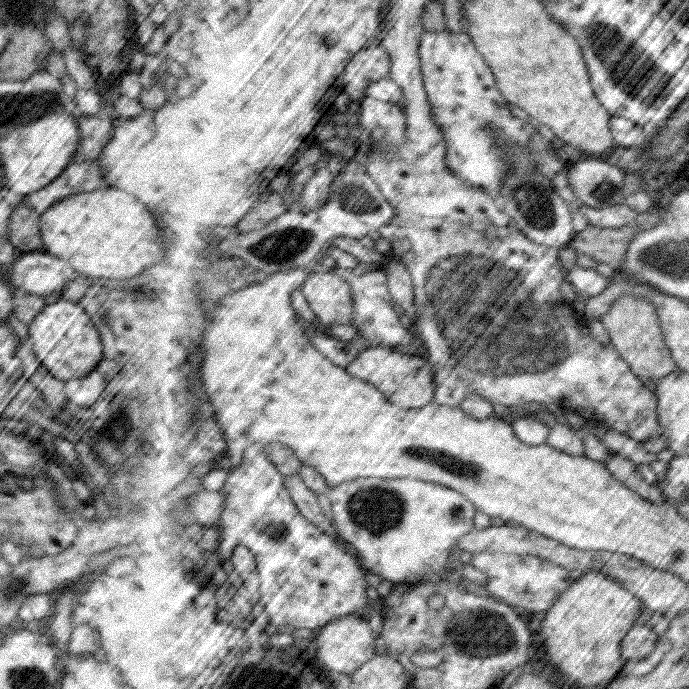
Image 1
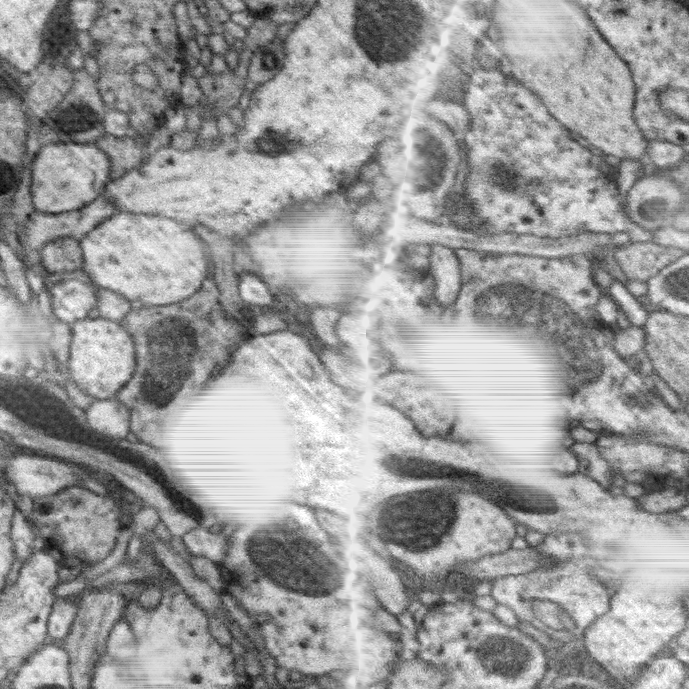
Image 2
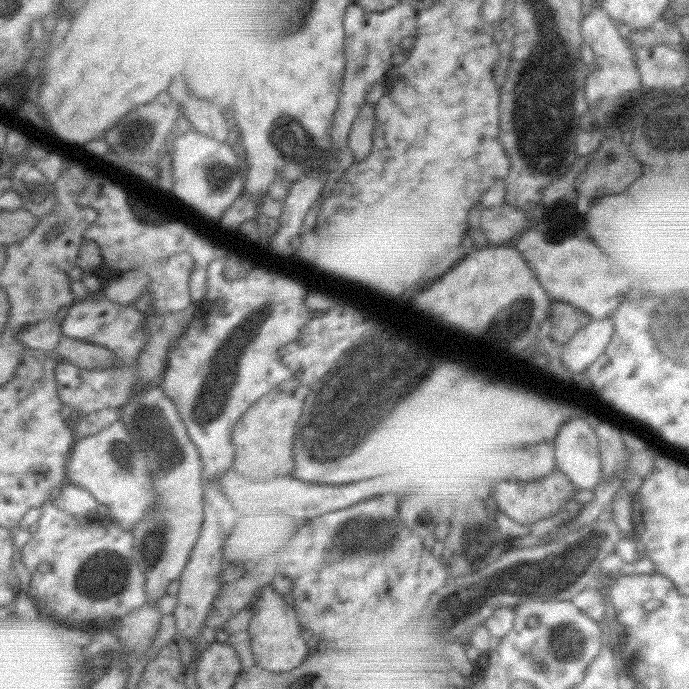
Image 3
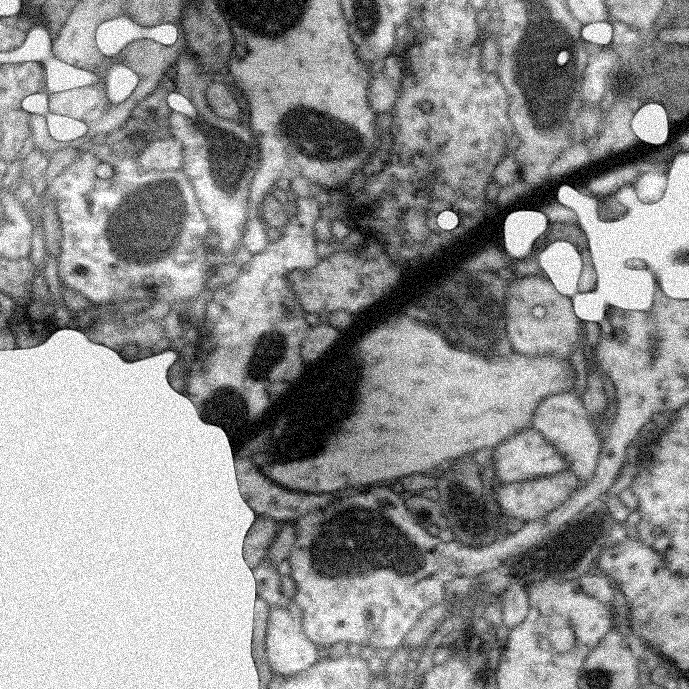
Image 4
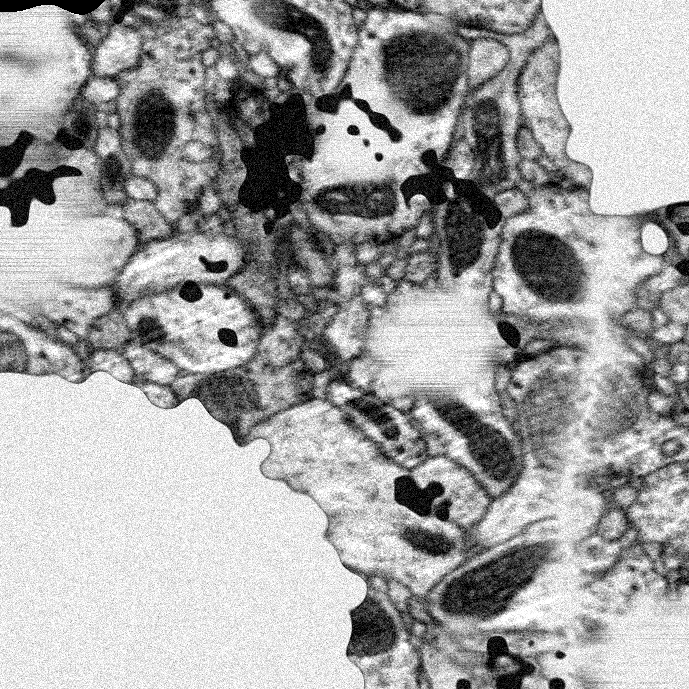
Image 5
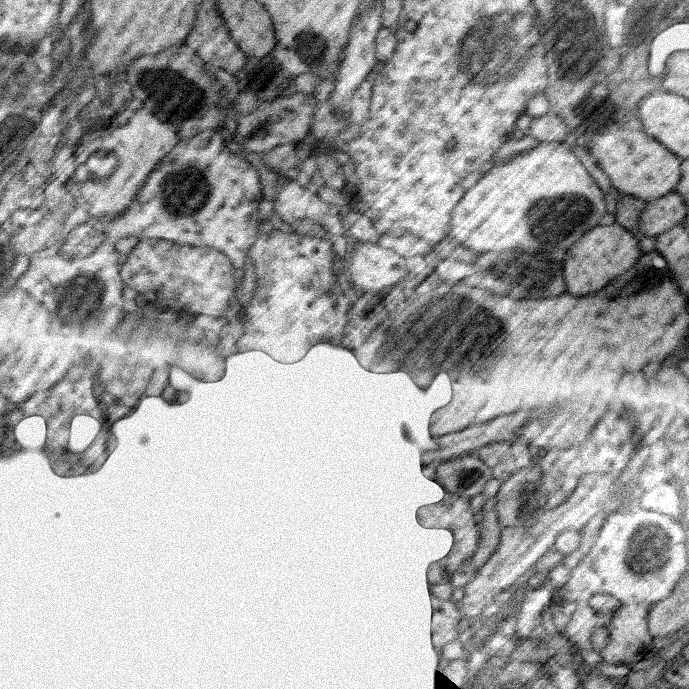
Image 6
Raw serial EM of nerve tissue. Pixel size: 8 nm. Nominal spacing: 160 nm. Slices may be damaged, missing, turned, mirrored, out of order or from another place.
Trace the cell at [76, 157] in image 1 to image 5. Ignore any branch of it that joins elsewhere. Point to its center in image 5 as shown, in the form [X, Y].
[151, 226]

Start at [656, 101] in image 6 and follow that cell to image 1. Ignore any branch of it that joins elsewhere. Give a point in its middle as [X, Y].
[35, 155]

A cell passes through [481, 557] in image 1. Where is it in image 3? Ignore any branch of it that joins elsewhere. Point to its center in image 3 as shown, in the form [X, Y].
[92, 581]

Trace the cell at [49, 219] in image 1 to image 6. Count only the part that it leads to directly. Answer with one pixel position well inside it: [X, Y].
[545, 199]

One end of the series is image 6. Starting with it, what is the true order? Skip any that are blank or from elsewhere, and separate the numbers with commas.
6, 3, 4, 5, 2, 1

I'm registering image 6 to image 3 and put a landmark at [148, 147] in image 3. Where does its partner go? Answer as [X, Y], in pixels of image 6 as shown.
[184, 92]

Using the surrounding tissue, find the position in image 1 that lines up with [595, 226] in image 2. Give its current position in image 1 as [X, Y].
[555, 204]

